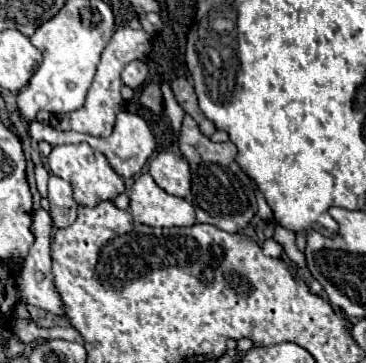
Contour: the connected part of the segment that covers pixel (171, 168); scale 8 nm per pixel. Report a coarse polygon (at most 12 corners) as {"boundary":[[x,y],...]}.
{"boundary":[[161,152],[149,174],[167,194],[191,192],[189,164],[181,154]]}

